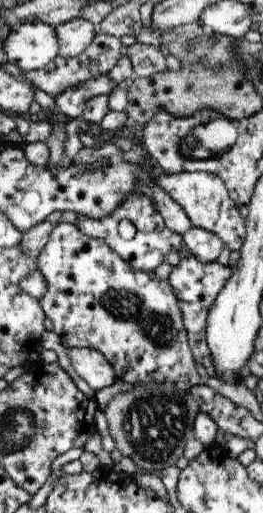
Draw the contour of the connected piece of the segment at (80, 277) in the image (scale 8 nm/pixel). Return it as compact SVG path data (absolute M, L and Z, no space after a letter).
M60 222L53 227L48 243L40 249L35 263L47 286L46 292L38 297L38 303L46 317L53 321L53 331L59 335L65 351L72 348L100 351L112 364L118 383L170 380L192 386L203 382L189 346L179 301L169 279L158 279L149 272L136 270L109 246L106 239L86 235L70 222Z

